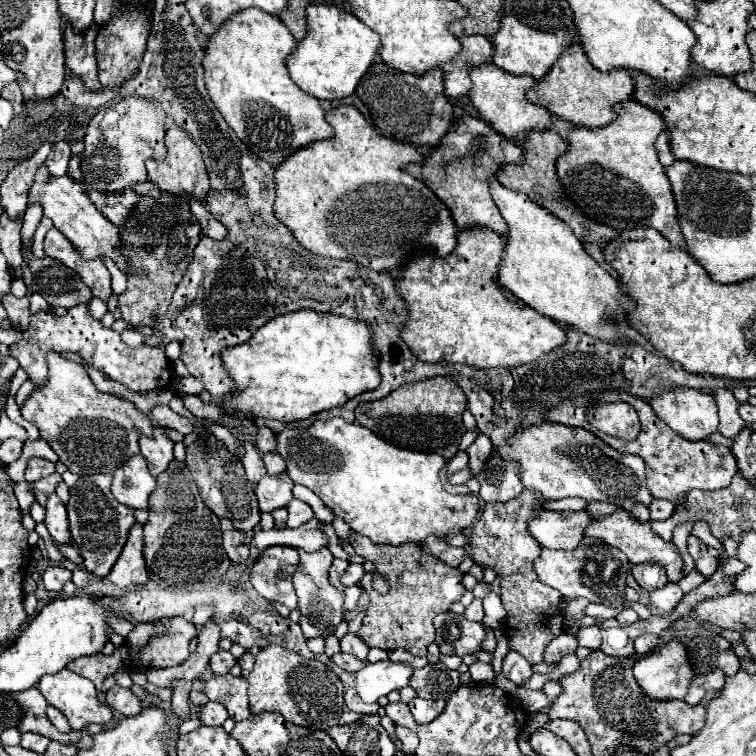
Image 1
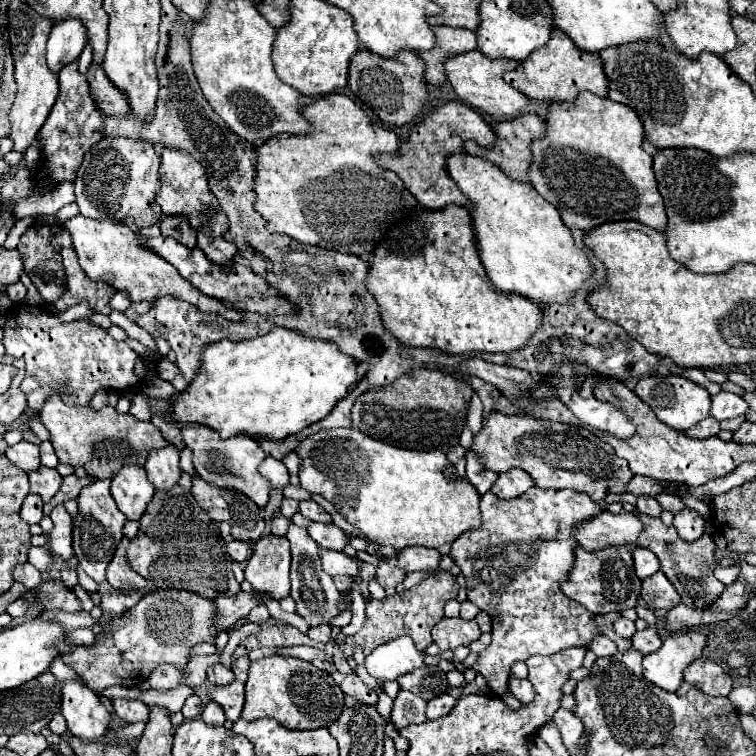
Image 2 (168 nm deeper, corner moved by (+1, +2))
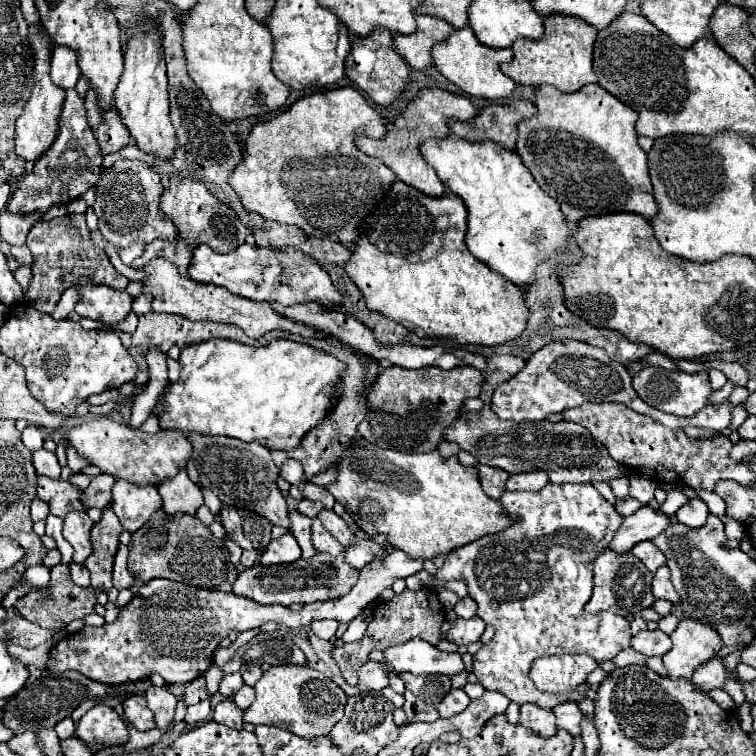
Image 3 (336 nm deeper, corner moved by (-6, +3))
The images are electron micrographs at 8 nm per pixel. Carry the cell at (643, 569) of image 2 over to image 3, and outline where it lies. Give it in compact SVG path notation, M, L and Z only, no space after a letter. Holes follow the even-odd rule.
M640 542L632 548L632 554L638 556L642 560L642 564L654 574L660 566L666 564L666 558L662 556L662 552L652 544L652 542Z

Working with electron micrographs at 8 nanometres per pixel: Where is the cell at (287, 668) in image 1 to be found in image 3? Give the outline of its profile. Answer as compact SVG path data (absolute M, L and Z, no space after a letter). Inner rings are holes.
M282 664L272 666L262 674L262 678L254 686L256 700L250 708L244 710L244 722L250 724L272 724L290 732L296 732L304 738L314 738L328 734L332 726L342 720L342 712L346 706L346 694L340 686L336 686L326 674L312 670L308 666Z

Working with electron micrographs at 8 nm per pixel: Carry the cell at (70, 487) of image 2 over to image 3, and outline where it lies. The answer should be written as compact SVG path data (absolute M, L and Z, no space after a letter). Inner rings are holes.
M98 474L90 478L90 484L86 490L80 492L80 500L84 506L94 506L94 508L104 508L110 500L110 490L112 490L114 478L108 474Z

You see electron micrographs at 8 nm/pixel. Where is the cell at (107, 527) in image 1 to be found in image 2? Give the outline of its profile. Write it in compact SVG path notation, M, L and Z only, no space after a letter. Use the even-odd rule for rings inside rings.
M99 479L93 485L87 485L79 499L79 515L73 519L73 549L75 549L75 557L79 559L81 569L95 579L97 583L105 581L105 569L119 545L119 541L123 539L123 525L125 525L125 515L117 509L111 493L109 493L109 479Z

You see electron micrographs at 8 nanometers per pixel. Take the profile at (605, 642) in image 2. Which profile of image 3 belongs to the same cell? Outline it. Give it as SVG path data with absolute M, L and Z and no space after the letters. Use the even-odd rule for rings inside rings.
M626 648L618 654L618 658L614 658L616 666L628 666L628 664L644 664L644 656L638 654L634 648Z

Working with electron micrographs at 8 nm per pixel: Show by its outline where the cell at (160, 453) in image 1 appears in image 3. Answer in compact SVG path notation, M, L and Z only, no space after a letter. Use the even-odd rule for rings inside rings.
M180 468L180 472L172 478L166 478L158 484L158 492L162 496L162 508L168 514L196 514L196 510L202 506L202 492L200 488L188 478L186 468Z

